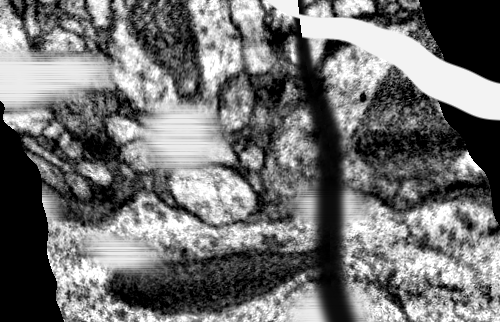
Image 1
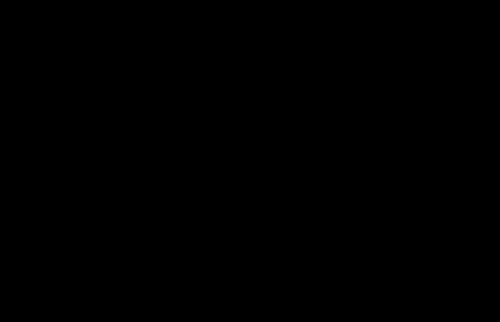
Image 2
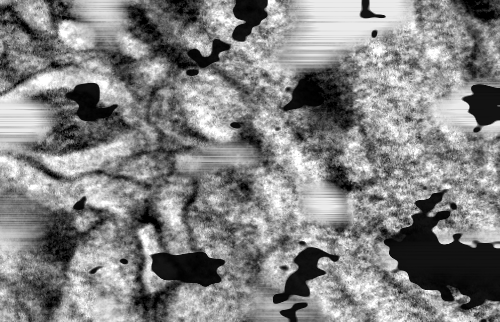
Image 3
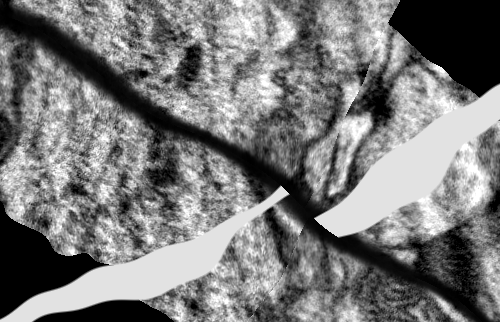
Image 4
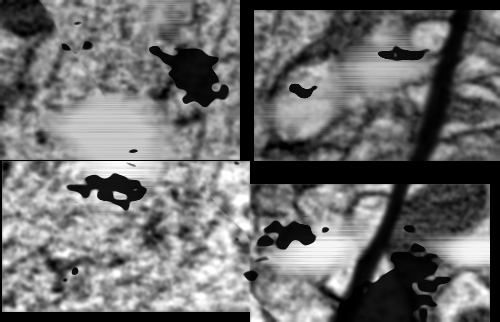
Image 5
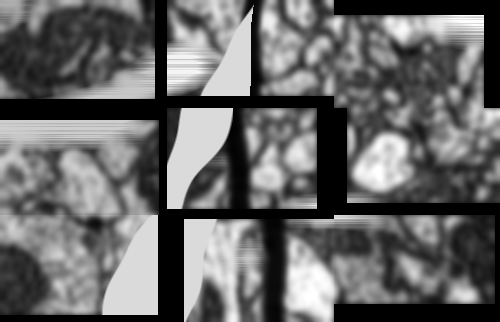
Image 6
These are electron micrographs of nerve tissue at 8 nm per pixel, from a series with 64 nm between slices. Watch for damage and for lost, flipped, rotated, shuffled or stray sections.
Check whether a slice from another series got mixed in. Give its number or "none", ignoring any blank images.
6

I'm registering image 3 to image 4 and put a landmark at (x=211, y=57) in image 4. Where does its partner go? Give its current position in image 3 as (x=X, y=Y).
(x=321, y=225)

